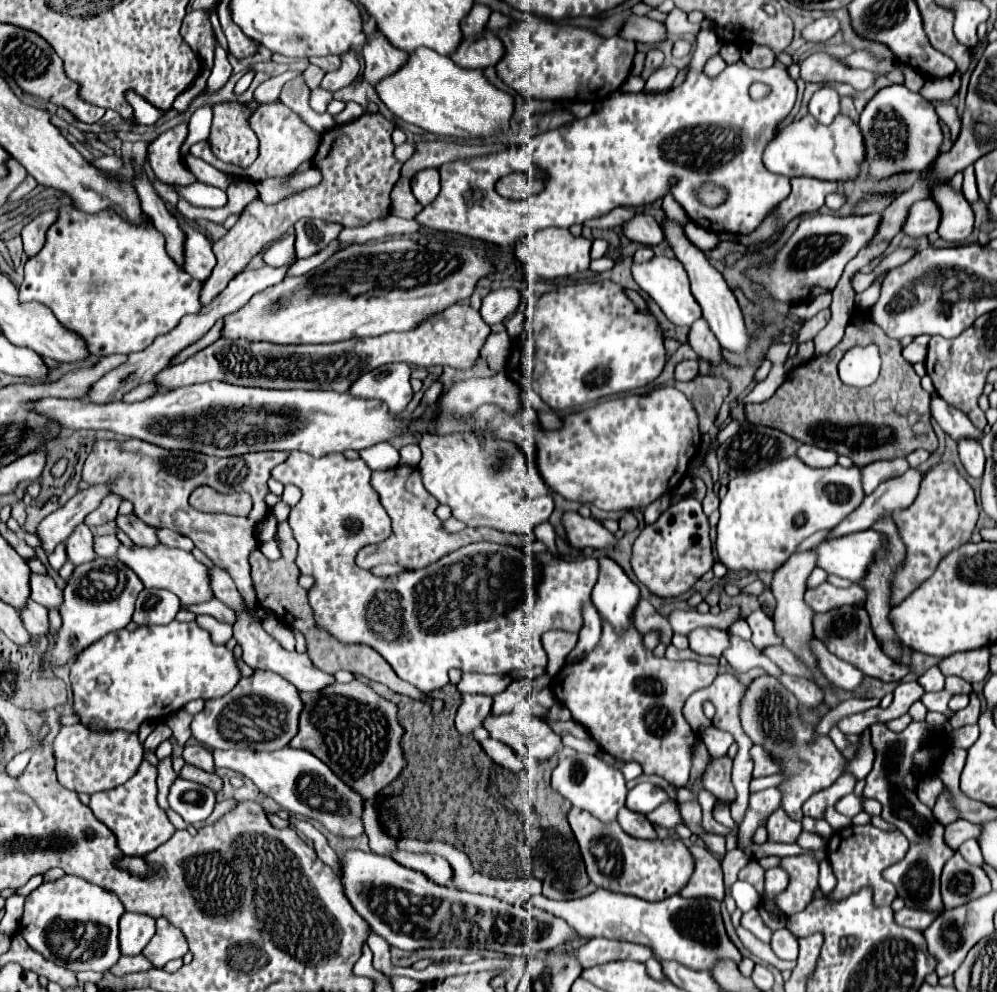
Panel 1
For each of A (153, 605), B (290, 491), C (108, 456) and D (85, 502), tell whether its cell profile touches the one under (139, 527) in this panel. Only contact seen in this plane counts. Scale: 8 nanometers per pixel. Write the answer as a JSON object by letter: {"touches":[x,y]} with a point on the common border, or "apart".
{"A":"apart","B":"apart","C":{"touches":[144,521]},"D":"apart"}

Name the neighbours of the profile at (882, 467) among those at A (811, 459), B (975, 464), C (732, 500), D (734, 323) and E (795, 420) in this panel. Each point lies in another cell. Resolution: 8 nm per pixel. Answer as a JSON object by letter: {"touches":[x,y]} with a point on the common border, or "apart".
{"A":"apart","B":"apart","C":{"touches":[861,481]},"D":"apart","E":{"touches":[883,459]}}

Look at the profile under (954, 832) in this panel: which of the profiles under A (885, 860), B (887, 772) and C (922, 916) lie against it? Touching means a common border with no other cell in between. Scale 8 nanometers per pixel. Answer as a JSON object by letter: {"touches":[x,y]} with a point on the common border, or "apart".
{"A":"apart","B":{"touches":[946,841]},"C":"apart"}

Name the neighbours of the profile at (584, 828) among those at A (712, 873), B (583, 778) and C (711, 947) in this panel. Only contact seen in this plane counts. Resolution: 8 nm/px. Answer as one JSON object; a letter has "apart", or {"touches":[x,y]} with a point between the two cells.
{"A":{"touches":[692,871]},"B":{"touches":[593,814]},"C":{"touches":[636,895]}}

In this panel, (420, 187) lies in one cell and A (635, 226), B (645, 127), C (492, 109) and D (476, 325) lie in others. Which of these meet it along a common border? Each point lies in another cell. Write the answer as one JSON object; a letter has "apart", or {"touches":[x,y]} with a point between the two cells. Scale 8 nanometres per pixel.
{"A":"apart","B":{"touches":[439,190]},"C":"apart","D":"apart"}

